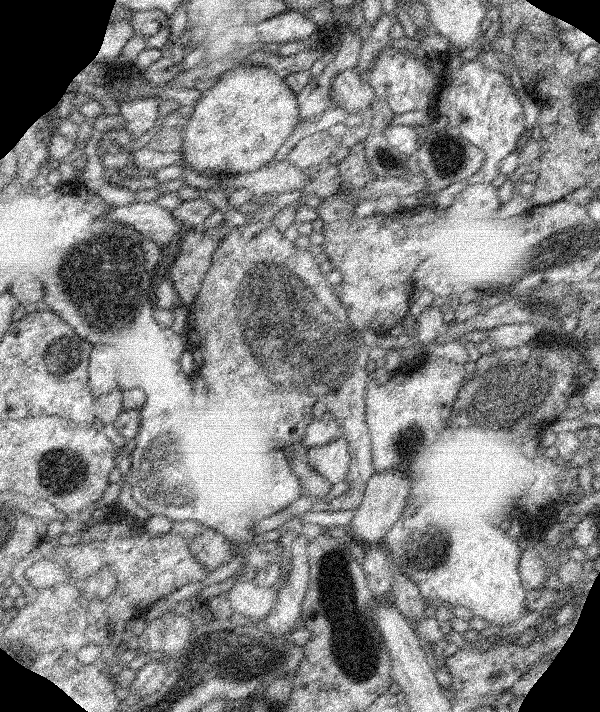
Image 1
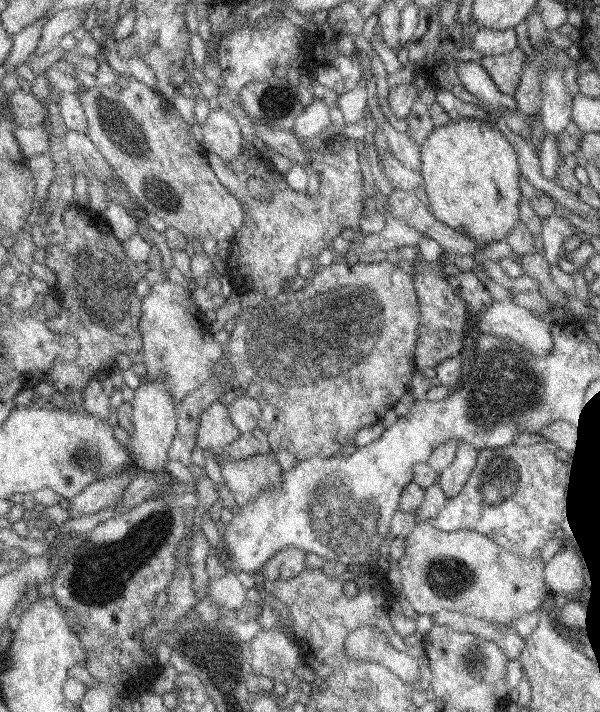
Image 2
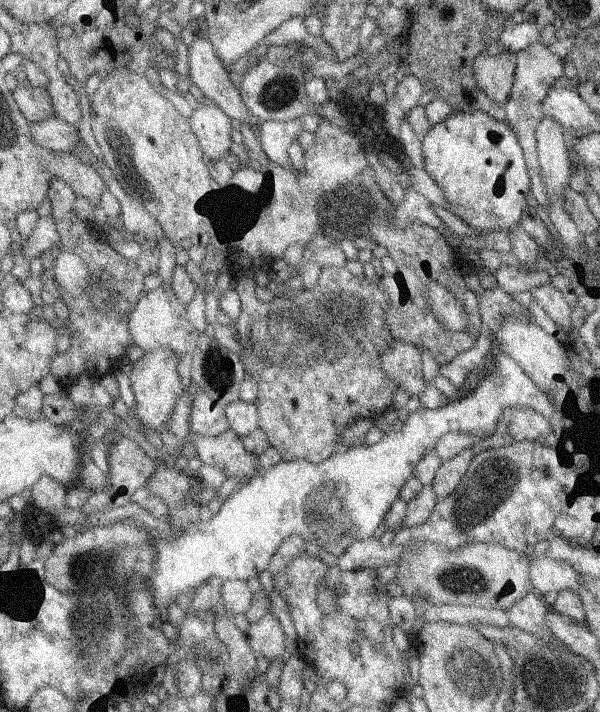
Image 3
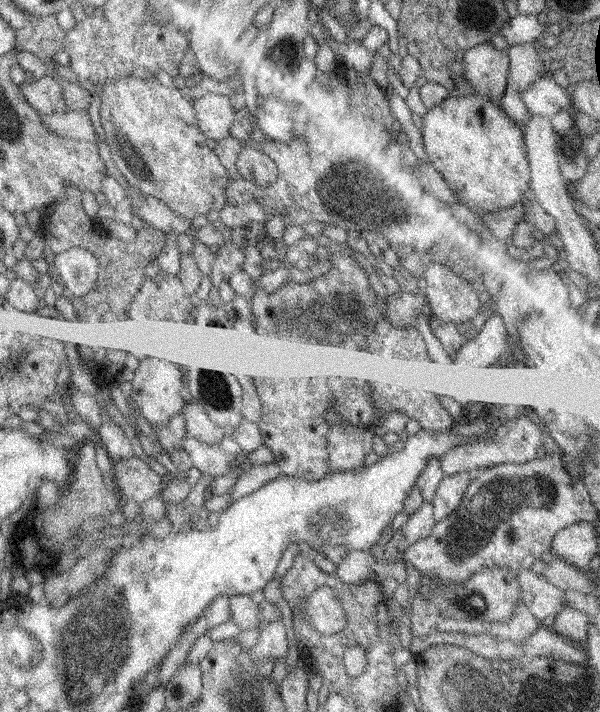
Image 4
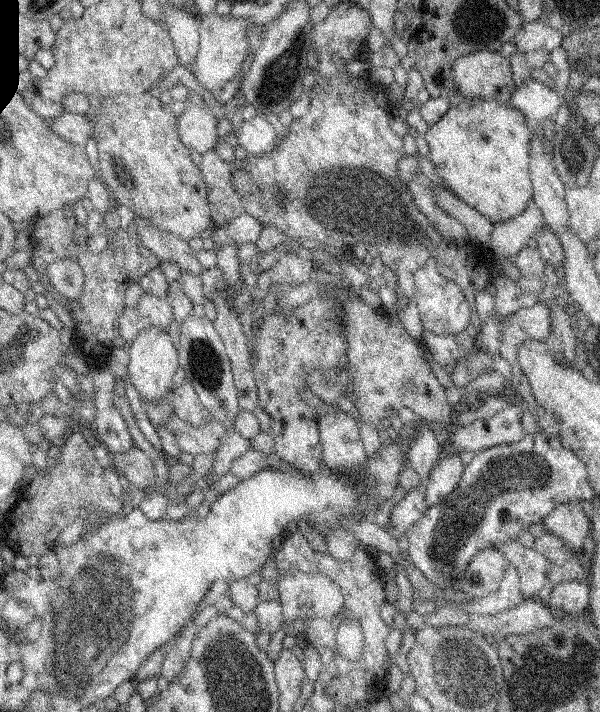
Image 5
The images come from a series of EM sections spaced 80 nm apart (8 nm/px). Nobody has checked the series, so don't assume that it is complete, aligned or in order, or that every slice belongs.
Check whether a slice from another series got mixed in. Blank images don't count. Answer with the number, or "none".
none

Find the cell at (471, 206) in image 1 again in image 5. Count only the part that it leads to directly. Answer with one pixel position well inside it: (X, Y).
(199, 126)

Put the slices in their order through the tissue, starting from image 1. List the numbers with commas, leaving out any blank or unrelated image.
1, 2, 3, 4, 5

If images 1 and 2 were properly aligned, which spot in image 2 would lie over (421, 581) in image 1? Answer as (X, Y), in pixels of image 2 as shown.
(81, 488)

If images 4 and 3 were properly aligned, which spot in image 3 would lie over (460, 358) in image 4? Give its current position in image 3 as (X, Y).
(452, 368)

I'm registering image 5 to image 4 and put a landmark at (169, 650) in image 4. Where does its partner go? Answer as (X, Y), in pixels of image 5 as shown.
(166, 630)

